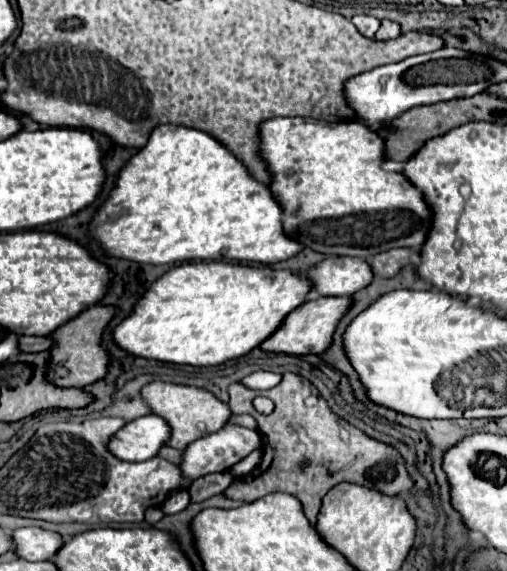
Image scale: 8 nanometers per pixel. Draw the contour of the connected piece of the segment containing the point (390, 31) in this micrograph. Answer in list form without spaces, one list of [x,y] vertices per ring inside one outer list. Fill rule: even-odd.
[[[382,20],[378,32],[376,32],[376,40],[392,40],[392,38],[398,38],[400,36],[400,30],[398,30],[398,24],[392,22],[392,20]]]

